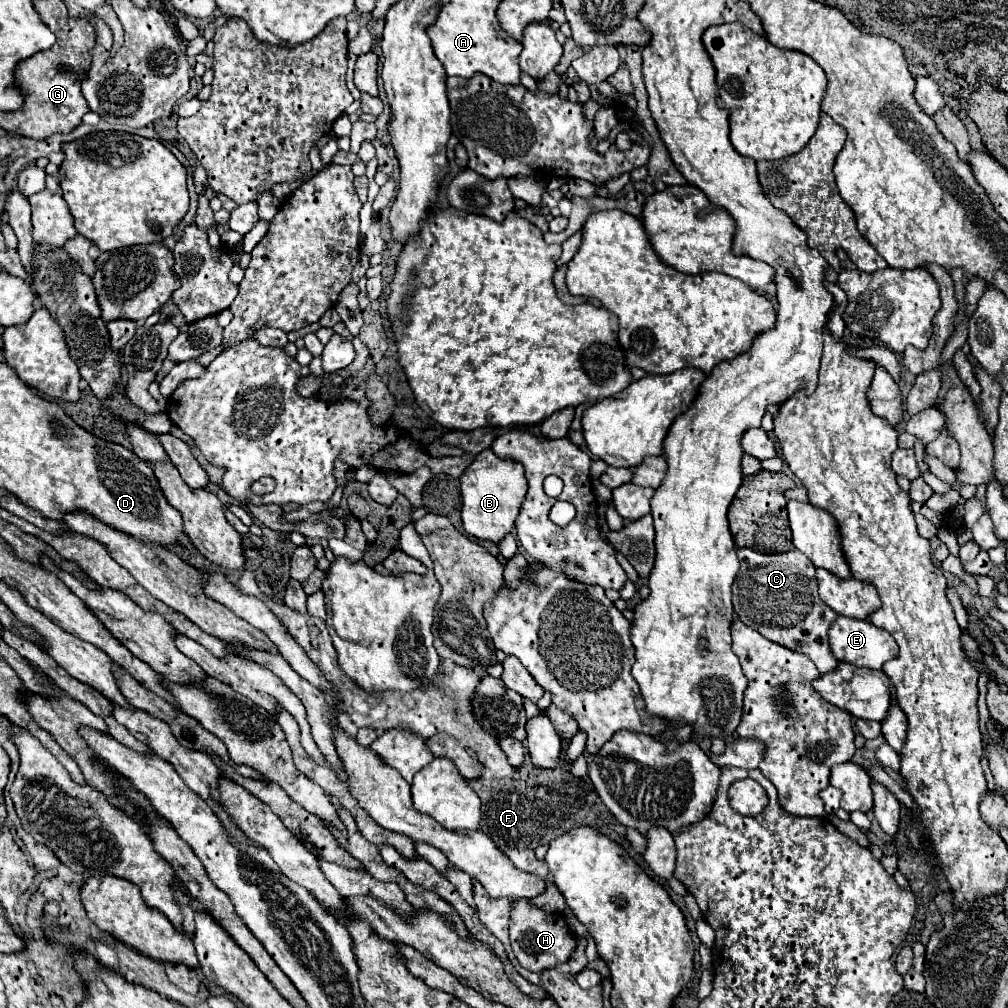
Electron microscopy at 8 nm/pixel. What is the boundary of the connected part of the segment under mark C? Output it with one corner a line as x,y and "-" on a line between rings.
738,548
738,560
740,560
740,570
732,584
732,602
734,602
734,610
738,618
746,626
758,630
768,640
810,656
810,660
816,664
820,674
832,672
838,660
832,656
832,650
828,644
828,628
832,620
836,620
836,612
832,612
832,608
828,608
818,596
816,566
798,550
790,550
782,554
760,554
760,552
754,552
752,548

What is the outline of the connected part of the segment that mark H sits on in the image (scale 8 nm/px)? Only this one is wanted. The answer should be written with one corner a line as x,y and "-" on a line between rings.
518,900
512,906
510,918
510,942
516,960
532,972
540,972
546,968
556,968
564,964
572,952
576,950
576,938
568,930
562,914
546,914
544,910
532,906
528,900

